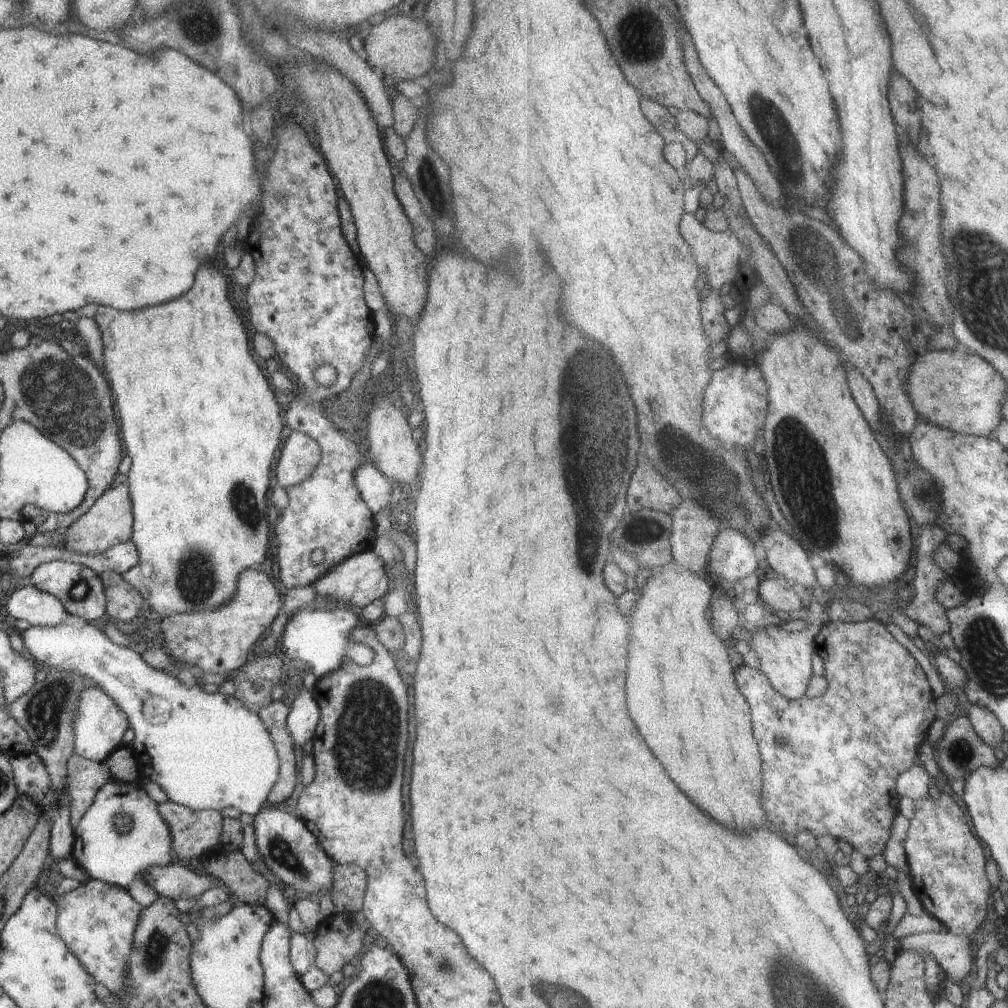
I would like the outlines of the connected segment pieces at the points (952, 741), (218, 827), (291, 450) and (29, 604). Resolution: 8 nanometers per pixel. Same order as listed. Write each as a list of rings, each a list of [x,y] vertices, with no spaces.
[[[968,716],[952,717],[947,723],[943,737],[936,744],[936,757],[940,769],[951,780],[958,778],[968,780],[982,768],[1002,769],[1005,763],[1000,752],[976,733],[975,726]]]
[[[171,802],[158,806],[159,814],[167,821],[172,839],[173,852],[177,861],[190,865],[198,865],[204,858],[220,856],[225,853],[222,846],[223,817],[220,811],[194,811],[186,806]]]
[[[295,431],[288,436],[281,450],[274,480],[284,490],[312,476],[322,459],[320,446],[312,438]]]
[[[33,585],[17,589],[10,596],[6,610],[12,618],[25,620],[32,627],[54,627],[68,616],[54,596],[41,592]]]

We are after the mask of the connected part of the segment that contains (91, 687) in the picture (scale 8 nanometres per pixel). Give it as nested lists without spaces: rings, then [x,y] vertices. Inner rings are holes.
[[[89,683],[81,692],[78,706],[73,716],[73,752],[81,758],[104,763],[118,748],[123,746],[122,734],[129,723],[118,706],[93,683]]]

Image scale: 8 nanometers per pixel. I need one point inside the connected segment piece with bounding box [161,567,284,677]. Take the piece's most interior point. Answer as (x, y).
(221, 641)

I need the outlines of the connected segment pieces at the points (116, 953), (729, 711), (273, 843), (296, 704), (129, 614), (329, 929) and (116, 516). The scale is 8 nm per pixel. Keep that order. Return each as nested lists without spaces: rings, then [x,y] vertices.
[[[97,879],[85,880],[75,890],[55,896],[53,902],[57,909],[56,929],[60,939],[96,984],[105,986],[111,998],[112,995],[130,993],[128,960],[133,952],[135,931],[143,907],[126,889]]]
[[[675,563],[667,564],[664,568],[659,569],[656,576],[648,582],[644,598],[640,598],[638,606],[630,614],[634,632],[632,632],[632,664],[630,664],[630,678],[628,678],[628,700],[630,700],[630,712],[636,720],[636,724],[640,724],[644,738],[648,740],[648,744],[652,744],[652,750],[656,752],[656,756],[660,756],[660,760],[668,768],[668,774],[680,784],[680,788],[684,788],[684,792],[688,792],[688,796],[692,796],[692,800],[696,800],[696,804],[704,812],[714,816],[716,820],[722,820],[724,824],[738,828],[738,830],[750,830],[754,826],[764,824],[764,818],[766,818],[766,812],[760,802],[762,758],[760,758],[760,748],[758,748],[758,742],[756,742],[754,730],[752,730],[752,708],[750,708],[746,696],[738,688],[738,680],[736,680],[736,672],[734,672],[737,665],[733,664],[730,658],[731,643],[724,639],[722,634],[714,628],[713,622],[708,620],[708,610],[710,610],[710,606],[713,606],[716,588],[717,583],[712,578],[680,568]]]
[[[264,806],[254,817],[257,848],[269,871],[282,883],[292,886],[300,895],[324,892],[332,894],[333,860],[320,847],[318,840],[297,816],[290,816],[283,807]]]
[[[298,690],[292,700],[287,717],[287,726],[295,744],[302,744],[313,740],[320,721],[321,711],[313,698],[312,692]]]
[[[106,572],[99,578],[105,588],[106,613],[120,622],[131,622],[141,608],[141,595],[118,574]]]
[[[346,914],[326,917],[310,935],[316,950],[314,966],[328,977],[342,970],[363,946],[364,934],[364,927],[359,928]]]
[[[126,484],[110,488],[104,492],[91,510],[72,527],[66,530],[65,546],[63,549],[75,551],[82,555],[96,555],[119,543],[131,540],[133,534],[133,511]]]

